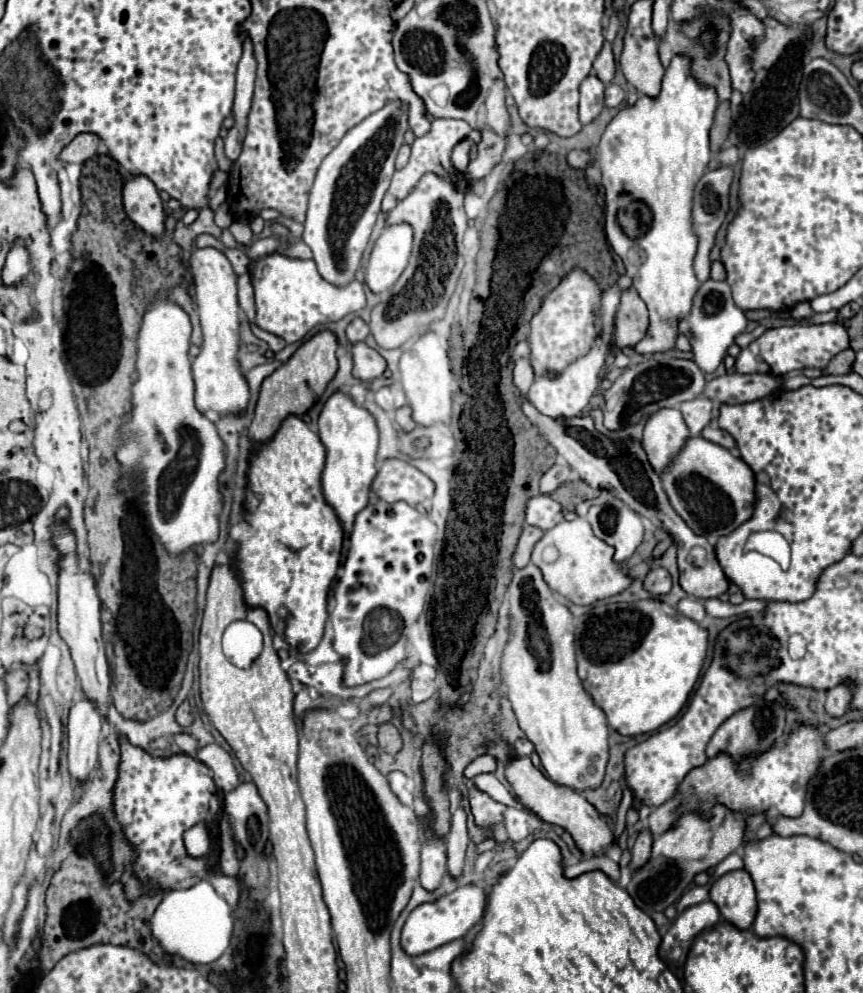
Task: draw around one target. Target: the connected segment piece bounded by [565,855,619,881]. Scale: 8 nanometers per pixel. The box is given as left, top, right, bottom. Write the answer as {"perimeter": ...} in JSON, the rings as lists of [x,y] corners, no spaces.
{"perimeter":[[[593,855],[593,857],[587,857],[587,859],[579,861],[577,865],[567,867],[565,877],[577,877],[581,873],[595,871],[595,869],[601,869],[603,873],[607,873],[611,881],[619,881],[619,865],[615,861],[611,861],[607,855]]]}

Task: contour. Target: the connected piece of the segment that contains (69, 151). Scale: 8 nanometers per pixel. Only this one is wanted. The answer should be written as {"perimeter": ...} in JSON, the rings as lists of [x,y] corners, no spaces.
{"perimeter":[[[81,133],[69,145],[63,147],[59,161],[61,163],[85,163],[87,159],[95,157],[97,145],[99,145],[99,137],[91,133]]]}

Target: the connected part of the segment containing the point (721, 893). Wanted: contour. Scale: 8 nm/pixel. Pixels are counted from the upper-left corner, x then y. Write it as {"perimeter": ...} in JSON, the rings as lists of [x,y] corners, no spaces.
{"perimeter":[[[745,869],[715,879],[709,889],[709,899],[717,905],[727,923],[741,931],[751,929],[757,913],[757,899],[753,879]]]}

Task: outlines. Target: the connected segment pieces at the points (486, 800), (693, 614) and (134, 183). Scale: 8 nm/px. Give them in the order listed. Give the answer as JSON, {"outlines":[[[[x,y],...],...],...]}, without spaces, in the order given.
{"outlines":[[[[477,789],[469,791],[469,803],[471,803],[471,811],[475,815],[477,825],[487,827],[487,829],[491,829],[495,823],[501,823],[503,811],[507,809],[505,805],[493,801],[489,795],[485,795]]],[[[685,597],[679,601],[677,605],[677,611],[683,613],[685,617],[689,617],[691,621],[695,623],[701,623],[705,619],[705,609],[703,609],[703,603],[699,599],[693,599],[693,597]]],[[[143,175],[131,177],[123,187],[123,205],[127,217],[149,237],[163,237],[167,213],[157,187]]]]}

